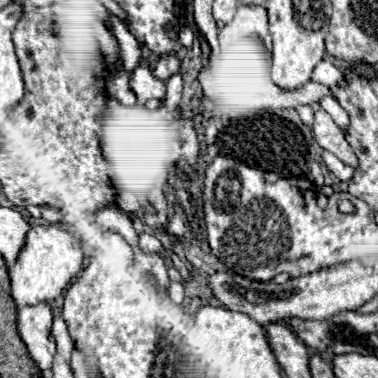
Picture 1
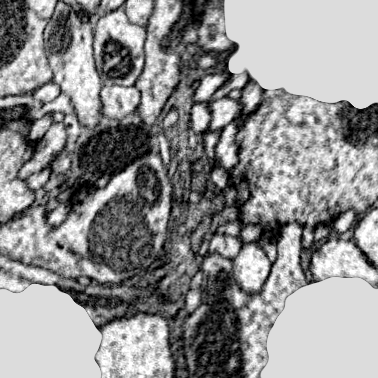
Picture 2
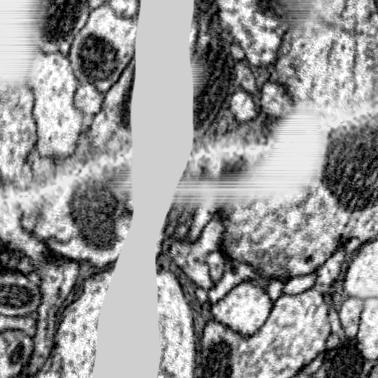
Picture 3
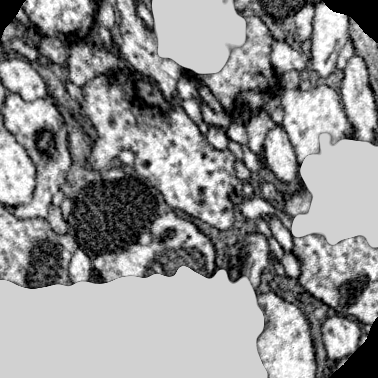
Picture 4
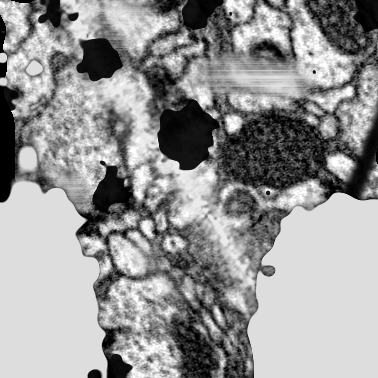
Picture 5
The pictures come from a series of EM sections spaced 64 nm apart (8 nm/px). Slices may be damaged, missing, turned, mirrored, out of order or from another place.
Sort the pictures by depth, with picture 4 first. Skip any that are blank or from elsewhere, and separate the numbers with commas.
4, 5, 1, 2, 3

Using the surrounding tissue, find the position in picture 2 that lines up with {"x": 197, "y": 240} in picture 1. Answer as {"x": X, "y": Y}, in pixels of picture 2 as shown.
{"x": 175, "y": 237}

